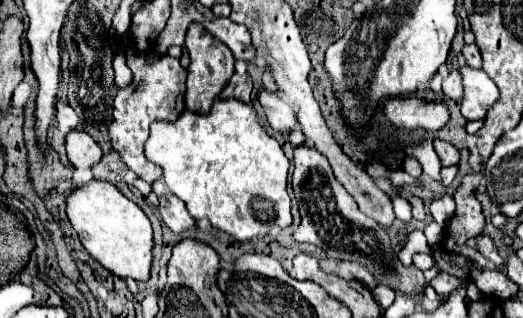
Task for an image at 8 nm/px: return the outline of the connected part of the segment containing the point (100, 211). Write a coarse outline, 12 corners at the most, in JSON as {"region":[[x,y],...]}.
{"region":[[114,184],[66,198],[82,246],[118,278],[148,280],[152,226]]}

